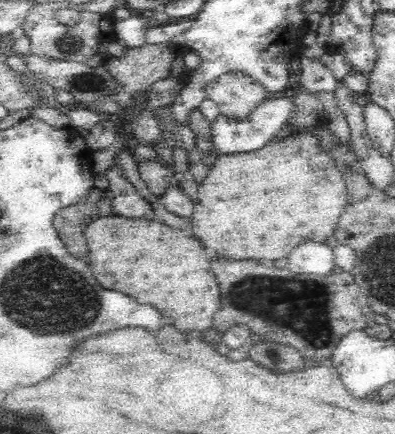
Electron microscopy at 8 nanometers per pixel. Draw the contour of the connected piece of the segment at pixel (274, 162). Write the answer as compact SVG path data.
M312 133L291 134L282 139L272 139L263 147L249 153L220 154L209 166L207 177L199 185L199 199L192 211L193 235L221 257L233 261L277 261L289 257L299 241L325 242L333 236L339 216L347 205L347 186L333 158L319 149L318 139Z

